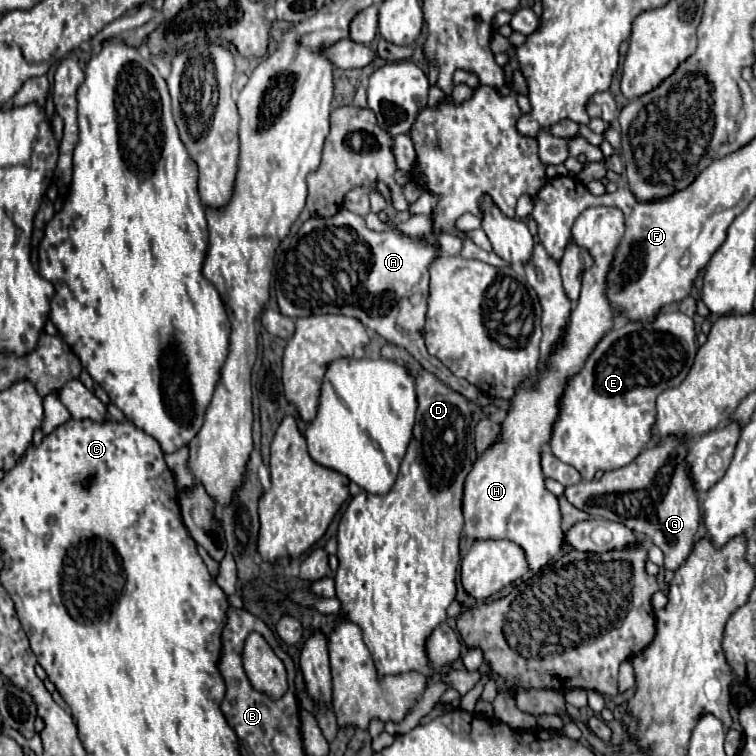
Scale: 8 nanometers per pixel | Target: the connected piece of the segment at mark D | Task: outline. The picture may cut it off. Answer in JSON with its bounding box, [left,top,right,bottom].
[336,369,472,677]

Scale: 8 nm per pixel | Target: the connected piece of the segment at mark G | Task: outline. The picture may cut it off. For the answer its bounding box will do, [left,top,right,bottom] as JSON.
[564,437,700,571]

